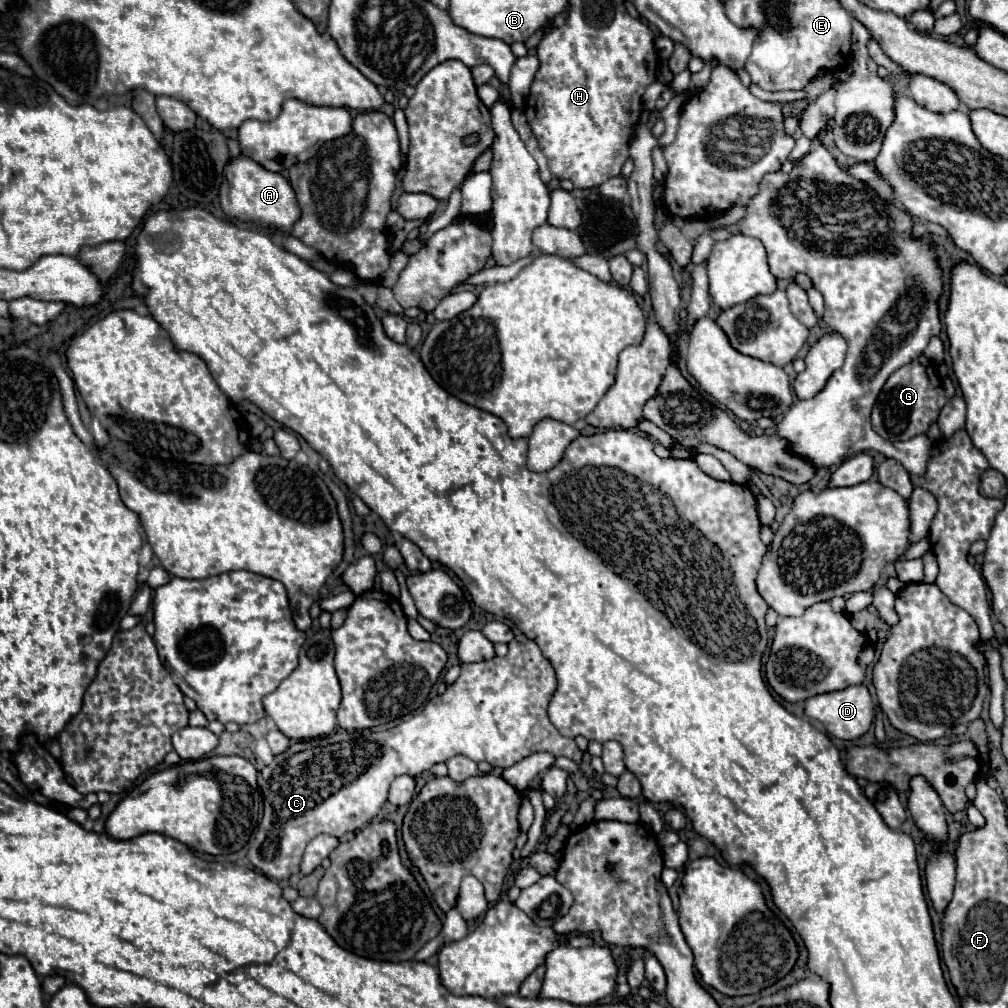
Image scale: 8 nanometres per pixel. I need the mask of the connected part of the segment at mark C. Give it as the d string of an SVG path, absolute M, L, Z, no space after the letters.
M517 630L515 638L509 642L509 654L485 662L461 664L459 680L445 690L443 696L435 696L419 714L399 726L373 732L373 730L337 730L333 736L313 738L291 744L285 752L277 754L275 760L261 770L263 782L263 818L257 828L255 838L249 842L247 858L249 862L271 880L283 880L299 874L299 864L305 846L319 834L343 836L345 832L355 832L363 828L385 804L391 782L401 776L417 776L427 772L433 764L445 762L451 756L463 754L475 762L489 762L493 768L509 768L535 752L551 752L555 756L567 756L581 764L583 752L577 748L575 740L569 740L557 732L547 716L547 706L557 690L555 670L549 660L541 654L539 646Z

